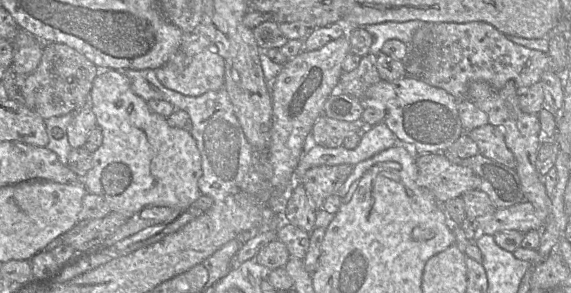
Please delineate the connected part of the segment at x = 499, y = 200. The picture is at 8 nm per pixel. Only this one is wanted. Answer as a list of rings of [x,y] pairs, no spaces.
[[[447,151],[443,153],[451,162],[472,170],[479,179],[479,189],[489,196],[496,208],[507,208],[525,200],[516,169],[479,153],[465,159]]]

